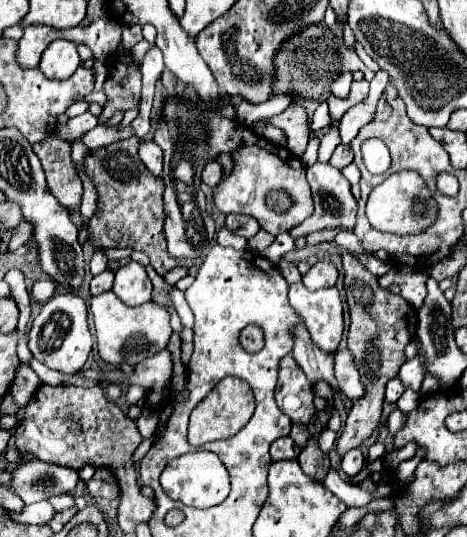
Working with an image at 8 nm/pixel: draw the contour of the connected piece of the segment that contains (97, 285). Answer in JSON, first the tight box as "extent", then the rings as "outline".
{"extent":[90,269,114,295],"outline":[[[106,269],[104,273],[100,273],[100,275],[96,275],[96,277],[92,279],[92,283],[90,283],[90,293],[92,293],[92,295],[100,295],[100,293],[104,293],[104,291],[110,291],[110,289],[112,289],[112,283],[114,283],[114,271]]]}

